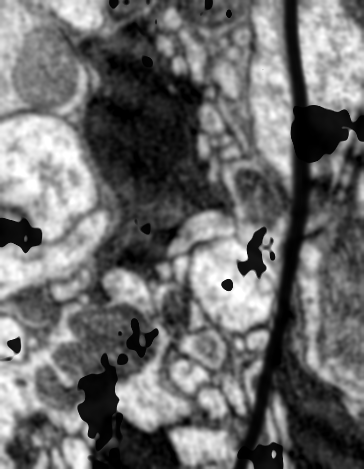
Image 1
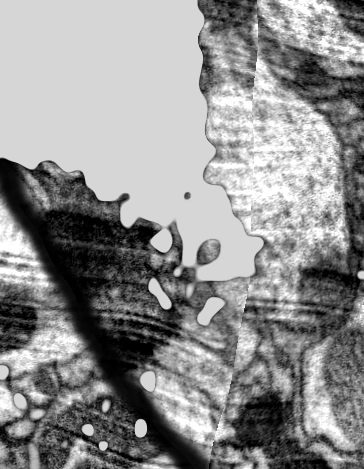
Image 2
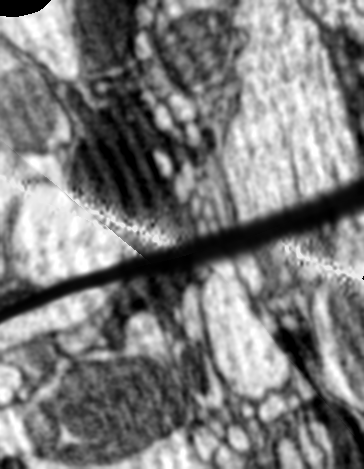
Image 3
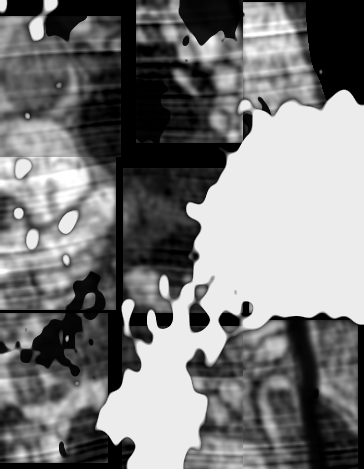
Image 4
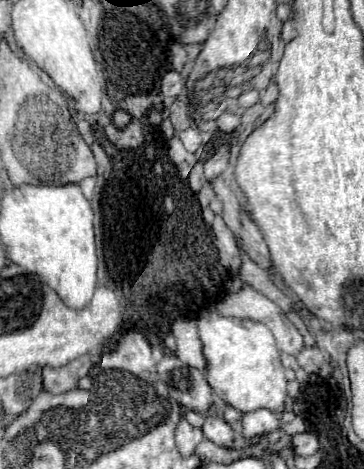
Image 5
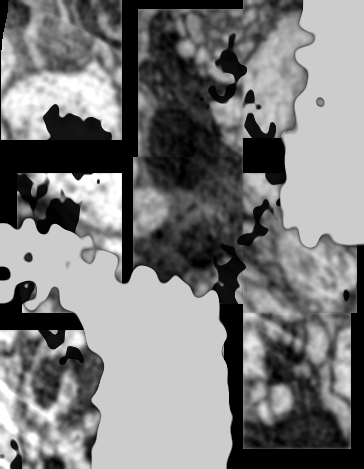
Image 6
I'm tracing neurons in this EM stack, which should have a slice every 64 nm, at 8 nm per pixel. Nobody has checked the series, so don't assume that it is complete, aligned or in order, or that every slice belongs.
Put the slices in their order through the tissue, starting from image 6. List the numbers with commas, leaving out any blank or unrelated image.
6, 2, 5, 3, 4, 1

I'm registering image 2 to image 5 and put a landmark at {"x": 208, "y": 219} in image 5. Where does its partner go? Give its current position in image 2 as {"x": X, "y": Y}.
{"x": 153, "y": 268}

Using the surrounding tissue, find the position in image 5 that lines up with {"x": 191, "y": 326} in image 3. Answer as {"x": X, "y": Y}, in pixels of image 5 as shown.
{"x": 183, "y": 350}

